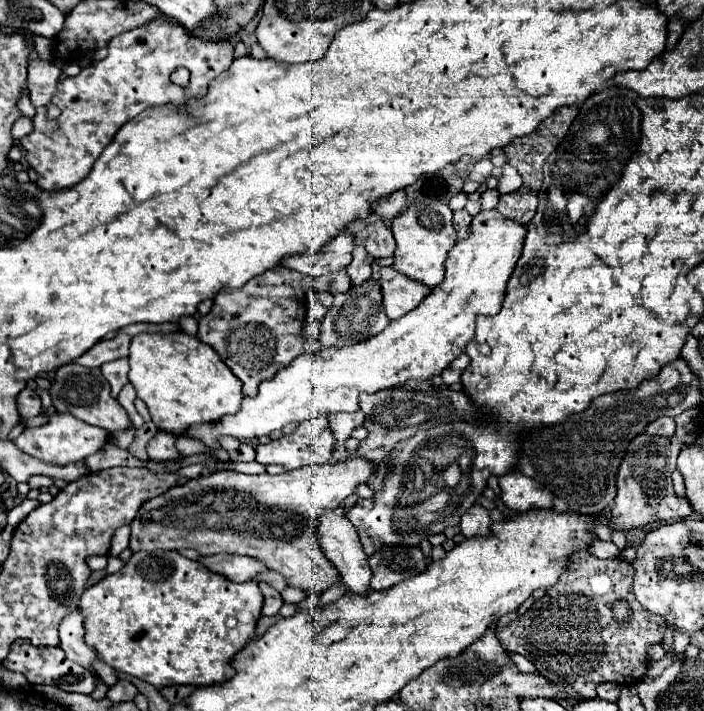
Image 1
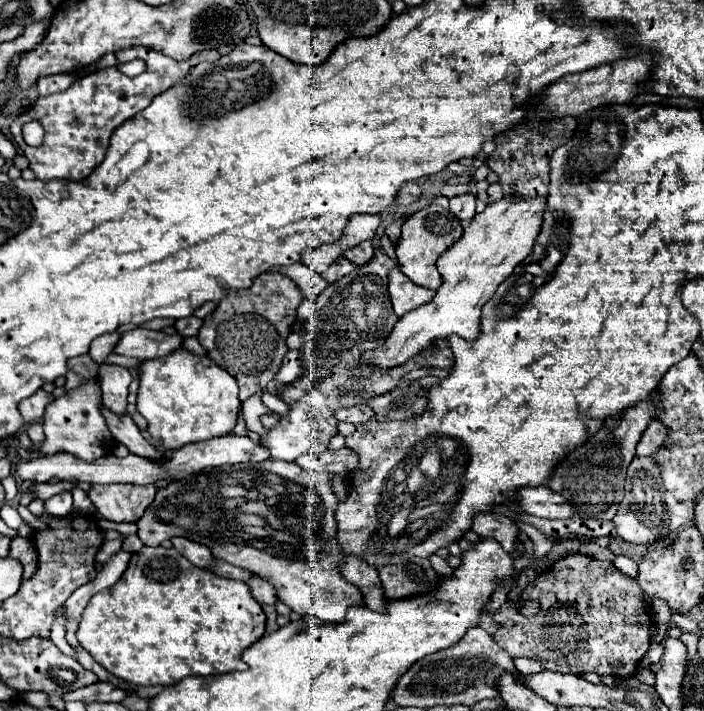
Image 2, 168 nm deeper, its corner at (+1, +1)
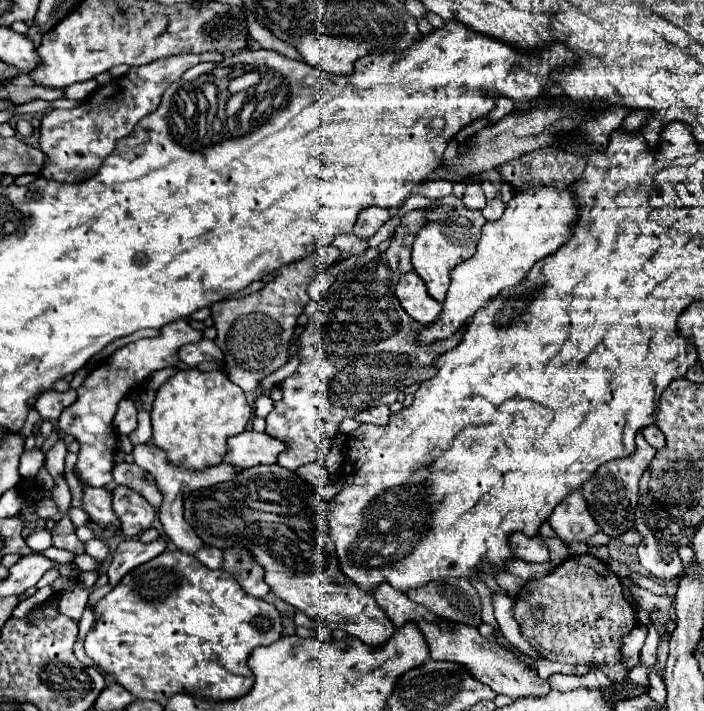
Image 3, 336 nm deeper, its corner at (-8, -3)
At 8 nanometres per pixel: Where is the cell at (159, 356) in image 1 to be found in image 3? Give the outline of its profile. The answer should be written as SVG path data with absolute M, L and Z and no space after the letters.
M197 368L179 370L155 394L151 408L153 442L167 452L171 464L183 468L207 468L221 462L227 452L225 442L229 436L241 434L249 422L251 406L237 384L225 372L201 372Z

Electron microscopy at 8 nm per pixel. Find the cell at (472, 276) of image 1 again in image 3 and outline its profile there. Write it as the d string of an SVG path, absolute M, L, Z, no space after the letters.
M535 188L515 194L499 220L485 222L477 252L453 268L451 286L447 290L441 316L417 334L417 344L425 346L433 344L433 340L453 336L477 310L489 304L489 300L493 300L505 288L519 284L537 260L553 254L567 240L571 232L569 226L573 220L577 220L577 208L573 206L571 190Z

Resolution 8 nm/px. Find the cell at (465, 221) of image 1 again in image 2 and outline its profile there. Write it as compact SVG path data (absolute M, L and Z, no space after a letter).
M466 192L466 194L458 194L450 200L450 210L456 218L460 218L462 222L470 222L474 218L474 210L476 210L476 196Z

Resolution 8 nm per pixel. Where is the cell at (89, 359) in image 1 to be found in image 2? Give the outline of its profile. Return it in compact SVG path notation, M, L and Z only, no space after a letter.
M134 328L120 338L114 352L138 358L142 362L142 360L162 358L170 352L176 352L182 348L182 342L184 342L184 336L180 336L180 334L168 336L164 332Z

